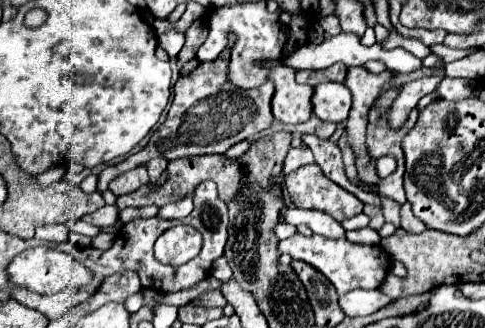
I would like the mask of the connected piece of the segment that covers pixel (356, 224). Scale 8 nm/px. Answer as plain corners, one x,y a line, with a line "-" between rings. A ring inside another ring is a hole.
359,213
359,215
355,215
355,217
349,217
349,219
343,219
343,221
341,221
343,229
361,229
361,227
365,227
367,223
369,223
369,219
367,219
365,213

